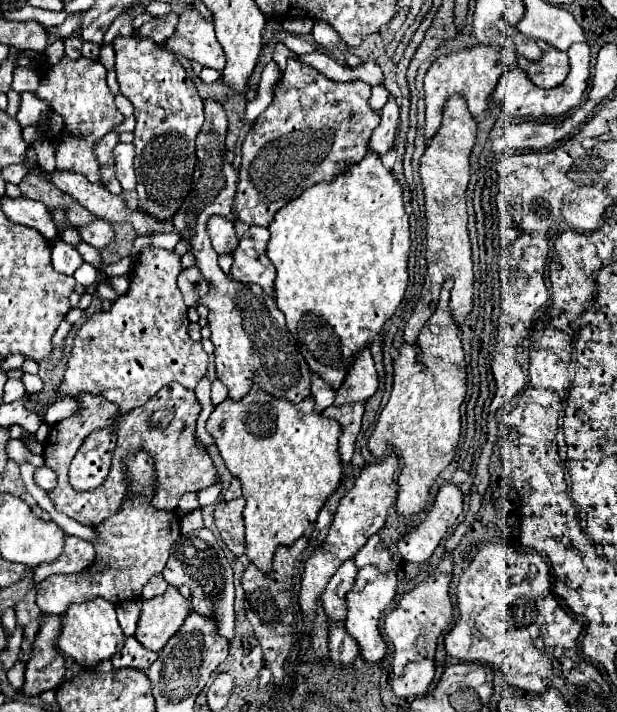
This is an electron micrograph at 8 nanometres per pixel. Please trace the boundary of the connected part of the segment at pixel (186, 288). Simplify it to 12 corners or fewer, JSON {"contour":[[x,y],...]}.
{"contour":[[186,268],[178,286],[186,306],[210,292],[200,268]]}

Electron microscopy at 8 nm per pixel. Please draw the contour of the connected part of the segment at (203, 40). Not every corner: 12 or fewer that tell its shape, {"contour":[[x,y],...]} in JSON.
{"contour":[[186,6],[164,48],[222,72],[214,26]]}

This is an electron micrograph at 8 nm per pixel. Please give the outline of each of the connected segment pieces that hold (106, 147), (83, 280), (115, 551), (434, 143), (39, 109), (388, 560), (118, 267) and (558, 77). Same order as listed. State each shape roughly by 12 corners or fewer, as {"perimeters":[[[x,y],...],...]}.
{"perimeters":[[[108,132],[96,142],[100,182],[112,192],[122,194],[114,176],[112,150],[118,134]],[[84,264],[74,272],[78,284],[90,286],[96,280],[96,268]],[[130,452],[130,496],[94,526],[96,558],[38,586],[42,614],[98,596],[140,598],[180,536],[150,504],[156,466]],[[462,96],[420,158],[426,282],[406,324],[416,342],[442,284],[472,310],[466,188],[476,120]],[[32,92],[22,94],[22,106],[16,114],[20,126],[40,120],[50,102]],[[380,536],[370,540],[354,556],[358,568],[374,564],[382,572],[394,570],[392,556]],[[130,258],[104,268],[109,277],[128,275]],[[538,42],[542,58],[520,68],[538,88],[556,88],[570,72],[566,52]]]}

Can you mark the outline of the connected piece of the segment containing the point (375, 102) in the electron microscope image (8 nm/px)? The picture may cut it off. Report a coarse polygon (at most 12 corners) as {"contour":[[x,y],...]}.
{"contour":[[386,86],[372,88],[370,106],[380,110],[388,102]]}

